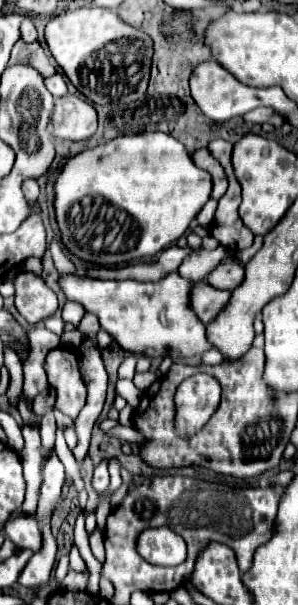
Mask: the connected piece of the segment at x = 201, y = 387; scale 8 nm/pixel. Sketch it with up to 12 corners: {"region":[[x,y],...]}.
{"region":[[211,375],[185,379],[175,395],[177,429],[197,433],[219,405]]}

